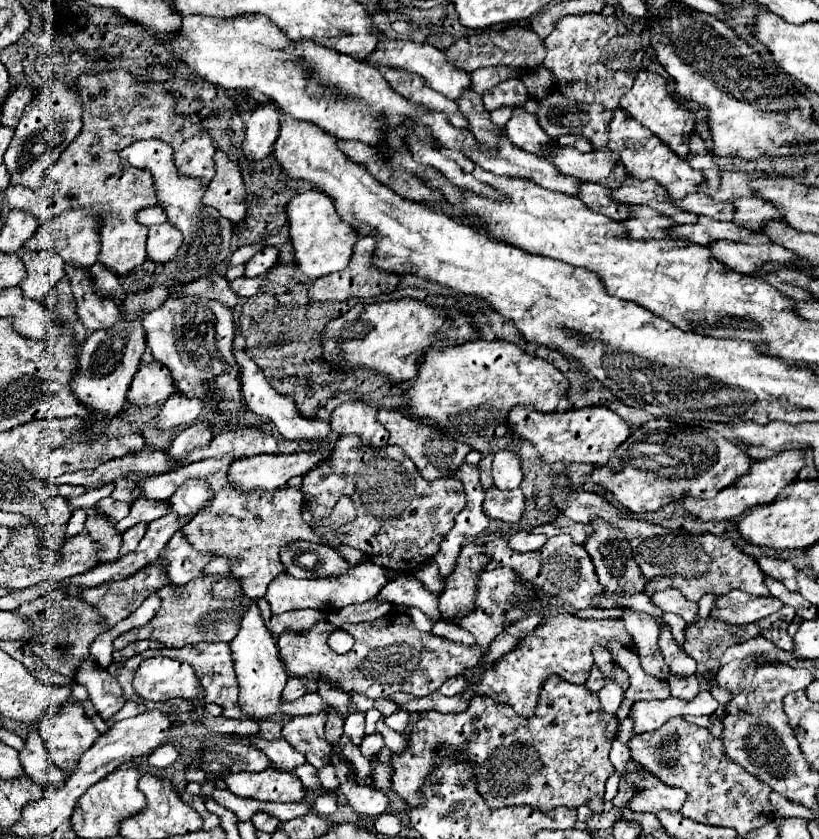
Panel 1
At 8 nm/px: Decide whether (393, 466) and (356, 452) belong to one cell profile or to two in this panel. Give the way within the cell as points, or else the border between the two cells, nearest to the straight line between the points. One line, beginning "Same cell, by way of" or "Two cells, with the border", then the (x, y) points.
Same cell, by way of (384, 463), (369, 452)

